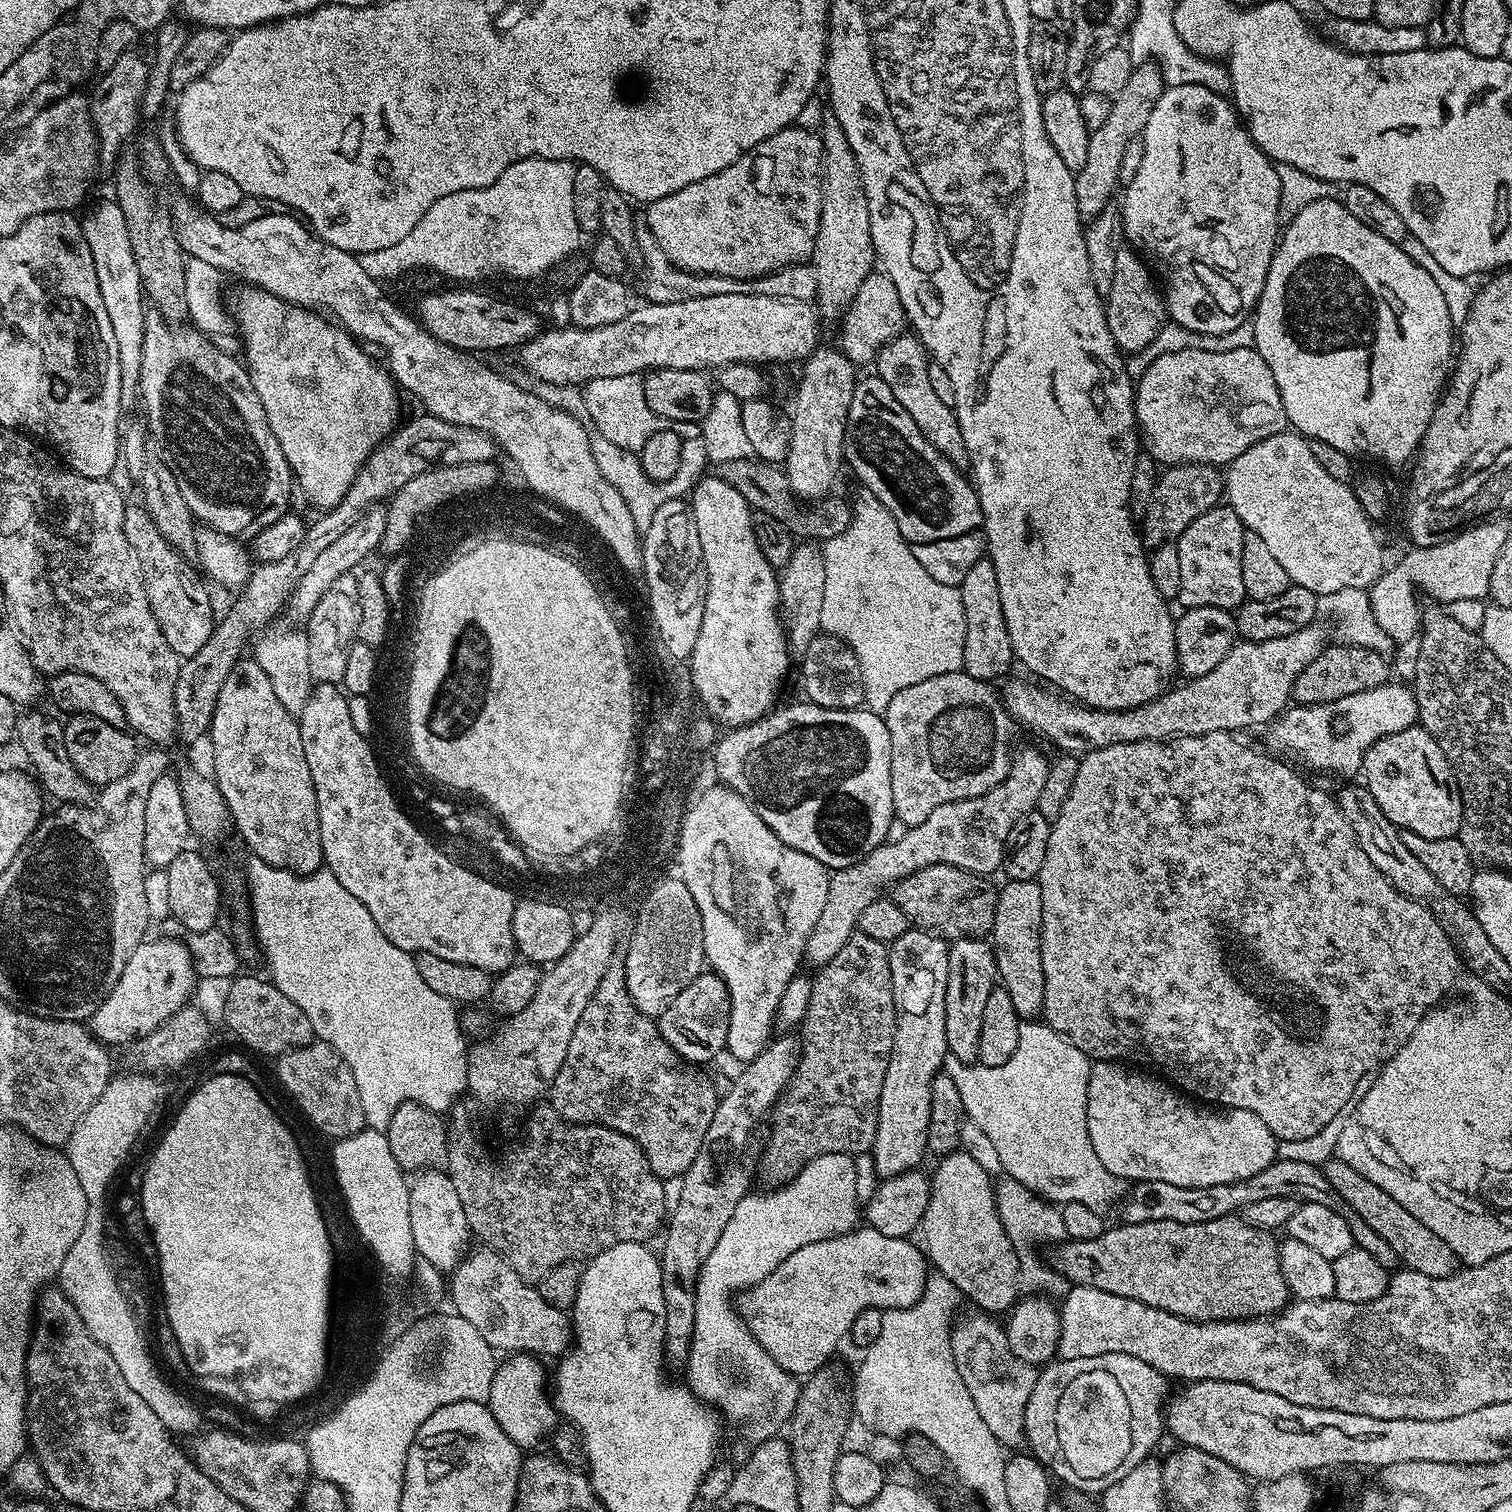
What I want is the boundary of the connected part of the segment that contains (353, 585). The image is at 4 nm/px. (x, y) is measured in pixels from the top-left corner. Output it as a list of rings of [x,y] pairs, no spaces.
[[[349,574],[338,578],[338,582],[334,582],[334,586],[326,590],[326,594],[322,594],[318,606],[314,606],[306,621],[306,635],[310,646],[310,674],[316,684],[339,685],[343,681],[350,646],[357,643],[358,618],[362,618],[362,610],[358,606],[358,579]]]

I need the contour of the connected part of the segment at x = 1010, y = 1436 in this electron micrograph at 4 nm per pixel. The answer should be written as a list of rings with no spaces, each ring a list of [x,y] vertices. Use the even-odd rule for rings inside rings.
[[[975,1314],[965,1320],[957,1319],[952,1325],[952,1353],[958,1366],[958,1374],[962,1374],[962,1382],[966,1382],[966,1390],[970,1390],[970,1398],[974,1398],[974,1406],[982,1422],[986,1422],[986,1430],[998,1438],[1005,1449],[1016,1450],[1019,1444],[1025,1443],[1024,1415],[1026,1402],[1030,1402],[1030,1394],[1036,1385],[1037,1365],[1022,1362],[1010,1350],[1010,1342],[1004,1333],[1005,1325],[999,1319],[988,1314]]]

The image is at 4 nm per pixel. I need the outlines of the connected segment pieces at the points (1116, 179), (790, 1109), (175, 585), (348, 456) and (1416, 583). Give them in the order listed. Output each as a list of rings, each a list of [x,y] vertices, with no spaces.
[[[1145,62],[1133,67],[1126,86],[1122,86],[1122,90],[1118,90],[1118,94],[1111,97],[1112,106],[1106,122],[1091,131],[1086,166],[1082,166],[1082,170],[1075,173],[1078,210],[1085,221],[1092,221],[1098,214],[1102,214],[1109,207],[1111,200],[1108,199],[1115,194],[1116,188],[1118,192],[1126,146],[1141,139],[1146,122],[1150,122],[1150,113],[1154,111],[1165,87],[1163,71],[1155,63]]]
[[[855,931],[852,936],[846,942],[846,946],[842,946],[842,950],[838,950],[838,954],[834,954],[834,958],[830,958],[830,962],[826,962],[824,967],[819,969],[815,973],[812,981],[812,991],[810,993],[809,1008],[806,1010],[803,1023],[798,1028],[798,1039],[800,1042],[800,1063],[796,1066],[796,1073],[792,1075],[792,1080],[789,1082],[788,1087],[783,1096],[776,1101],[776,1107],[772,1109],[770,1117],[770,1125],[772,1124],[772,1133],[768,1136],[768,1145],[763,1145],[762,1151],[758,1156],[758,1176],[759,1179],[764,1179],[768,1186],[783,1186],[789,1184],[795,1176],[798,1175],[804,1167],[811,1162],[814,1158],[818,1158],[822,1154],[842,1154],[846,1153],[847,1156],[857,1157],[861,1153],[871,1153],[872,1143],[874,1142],[874,1134],[878,1130],[878,1106],[880,1105],[880,1099],[882,1098],[882,1082],[886,1078],[886,1066],[890,1066],[890,1054],[892,1053],[892,1047],[894,1046],[894,1034],[896,1033],[896,1007],[894,1006],[894,986],[892,985],[892,979],[890,978],[890,958],[888,957],[889,945],[876,938],[870,938],[869,934],[862,931]]]
[[[129,503],[124,509],[122,530],[126,530],[126,542],[130,542],[134,554],[138,554],[138,566],[142,570],[146,598],[150,598],[150,610],[154,610],[154,618],[160,623],[162,638],[170,642],[170,650],[181,658],[193,656],[206,646],[206,638],[210,638],[214,627],[209,585],[203,579],[200,581],[184,561],[187,559],[170,546],[162,534],[158,534],[158,526],[154,526],[154,518],[150,518],[143,503],[135,503]]]
[[[244,286],[241,289],[241,292],[236,296],[236,301],[230,304],[230,316],[235,327],[240,327],[240,336],[244,339],[244,356],[242,355],[242,360],[248,369],[250,382],[266,410],[266,422],[270,422],[270,430],[274,434],[274,438],[278,438],[278,446],[282,446],[282,454],[286,454],[286,462],[292,467],[292,475],[299,491],[301,488],[304,491],[305,498],[314,507],[320,508],[316,510],[327,510],[338,506],[338,502],[342,502],[342,498],[350,490],[354,478],[360,473],[372,452],[376,451],[388,439],[394,425],[401,419],[401,417],[399,418],[401,393],[398,391],[398,385],[393,380],[391,372],[379,359],[377,359],[378,361],[371,360],[363,352],[365,349],[357,337],[350,335],[343,328],[337,326],[327,315],[310,308],[300,308],[297,304],[286,302],[282,298],[278,298],[274,294],[255,286]]]
[[[1493,518],[1491,520],[1485,520],[1483,524],[1473,524],[1470,528],[1465,528],[1464,531],[1458,533],[1454,538],[1450,538],[1446,542],[1438,542],[1434,546],[1426,546],[1425,548],[1413,547],[1412,552],[1408,552],[1396,565],[1389,567],[1387,570],[1383,571],[1379,578],[1373,582],[1372,586],[1367,589],[1368,597],[1370,598],[1370,606],[1374,610],[1374,618],[1378,618],[1378,626],[1382,626],[1382,630],[1386,630],[1386,634],[1390,637],[1393,642],[1400,642],[1400,640],[1408,640],[1417,635],[1418,629],[1422,624],[1422,608],[1421,605],[1416,605],[1416,588],[1421,588],[1426,595],[1429,596],[1429,601],[1439,602],[1441,605],[1448,606],[1452,602],[1456,602],[1462,598],[1472,598],[1484,600],[1488,596],[1488,591],[1490,590],[1490,574],[1494,574],[1494,562],[1498,562],[1498,550],[1502,550],[1502,542],[1506,542],[1506,530],[1509,525],[1502,522],[1500,518]]]

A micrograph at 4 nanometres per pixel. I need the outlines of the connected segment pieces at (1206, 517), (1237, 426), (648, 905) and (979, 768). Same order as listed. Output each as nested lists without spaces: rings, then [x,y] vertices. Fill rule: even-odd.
[[[1217,506],[1206,510],[1206,514],[1194,518],[1194,522],[1190,522],[1190,526],[1186,526],[1186,530],[1180,535],[1179,540],[1175,541],[1181,571],[1181,588],[1178,597],[1181,609],[1212,606],[1235,610],[1244,603],[1246,597],[1242,582],[1242,538],[1245,531],[1238,514],[1229,506]]]
[[[1255,347],[1239,348],[1238,350],[1226,350],[1225,352],[1211,352],[1210,350],[1194,350],[1183,348],[1170,354],[1162,354],[1150,362],[1147,370],[1141,374],[1134,384],[1134,399],[1136,401],[1136,422],[1139,435],[1142,437],[1143,447],[1147,455],[1151,456],[1160,466],[1171,466],[1174,464],[1214,464],[1217,466],[1228,466],[1232,460],[1238,458],[1244,451],[1249,450],[1255,443],[1270,438],[1289,427],[1288,415],[1282,406],[1282,398],[1278,394],[1278,382],[1274,382],[1274,374],[1270,374],[1270,366],[1258,354]]]
[[[673,878],[654,884],[643,897],[644,905],[636,916],[636,925],[632,928],[628,949],[624,952],[622,967],[632,1004],[643,1016],[658,1018],[666,1010],[666,1006],[670,1006],[670,1002],[674,1002],[674,998],[678,998],[678,994],[682,994],[682,990],[686,990],[686,986],[690,986],[690,982],[694,982],[694,978],[705,971],[706,961],[702,942],[702,914],[698,914],[698,906],[694,898],[690,898],[690,890],[686,890],[684,881]]]
[[[966,671],[951,672],[950,674],[938,674],[934,678],[926,678],[926,682],[914,682],[914,686],[906,686],[906,690],[898,690],[898,694],[894,694],[894,698],[890,698],[890,706],[886,706],[883,718],[886,722],[886,730],[890,730],[890,790],[894,793],[894,817],[905,824],[909,829],[914,826],[918,826],[918,822],[926,822],[926,818],[930,814],[934,814],[934,810],[938,810],[938,806],[946,806],[946,802],[958,802],[959,800],[965,800],[966,798],[974,798],[975,796],[981,796],[986,794],[994,786],[998,786],[998,782],[1002,782],[1008,777],[1008,771],[1012,766],[1012,754],[1014,751],[1014,743],[1012,744],[1012,726],[1014,726],[1014,719],[1011,714],[1008,713],[1008,709],[1005,708],[1003,699],[998,695],[991,683],[987,680],[979,680],[974,678]]]

